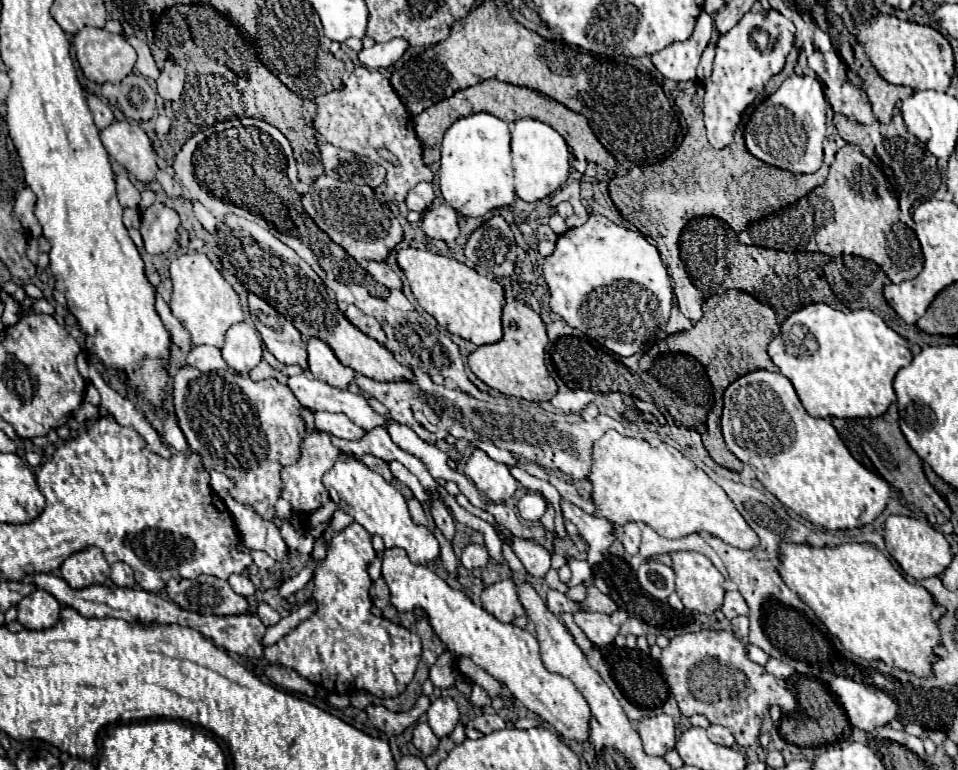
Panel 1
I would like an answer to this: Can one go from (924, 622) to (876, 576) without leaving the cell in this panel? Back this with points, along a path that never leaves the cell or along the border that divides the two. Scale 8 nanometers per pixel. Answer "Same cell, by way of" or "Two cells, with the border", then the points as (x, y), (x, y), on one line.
Same cell, by way of (892, 606)

